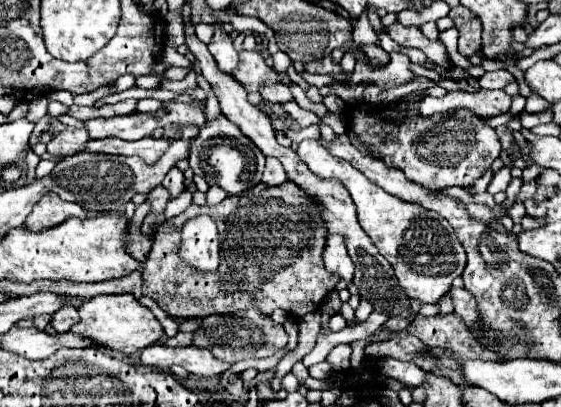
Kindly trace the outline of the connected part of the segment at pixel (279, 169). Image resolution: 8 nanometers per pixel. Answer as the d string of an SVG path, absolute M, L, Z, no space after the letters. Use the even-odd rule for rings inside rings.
M266 157L266 169L262 175L262 183L264 185L282 185L284 181L286 181L286 173L284 173L282 163L274 157Z

